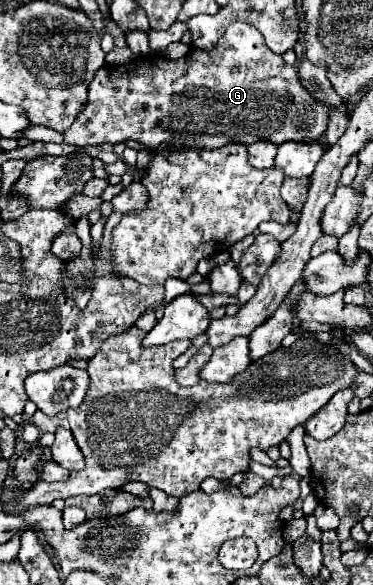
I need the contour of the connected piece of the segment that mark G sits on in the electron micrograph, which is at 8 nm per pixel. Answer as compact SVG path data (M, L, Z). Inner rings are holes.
M238 22L226 30L222 42L218 42L210 52L192 48L180 60L170 60L162 54L146 54L130 64L102 66L90 82L84 110L64 132L64 142L84 148L138 140L148 150L158 150L160 146L172 146L176 150L216 150L226 144L248 146L260 140L268 140L276 146L288 140L314 142L324 136L332 110L336 108L318 102L306 86L302 86L294 66L288 66L282 56L274 54L254 26Z

